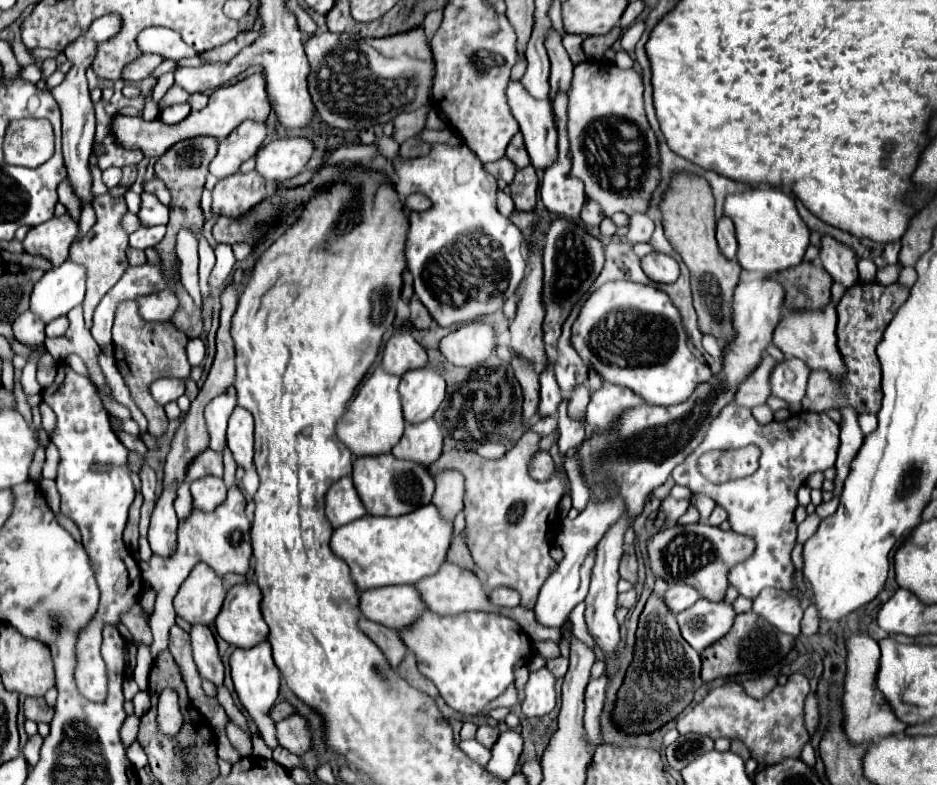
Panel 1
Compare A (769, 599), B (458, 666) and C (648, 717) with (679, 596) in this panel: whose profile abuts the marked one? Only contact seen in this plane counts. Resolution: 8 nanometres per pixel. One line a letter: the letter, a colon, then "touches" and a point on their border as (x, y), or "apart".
A: apart
B: apart
C: touches (668, 607)

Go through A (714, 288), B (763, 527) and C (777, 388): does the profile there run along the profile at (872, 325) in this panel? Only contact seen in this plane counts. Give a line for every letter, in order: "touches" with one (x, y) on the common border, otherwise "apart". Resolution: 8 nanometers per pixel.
A: apart
B: touches (813, 411)
C: touches (805, 391)

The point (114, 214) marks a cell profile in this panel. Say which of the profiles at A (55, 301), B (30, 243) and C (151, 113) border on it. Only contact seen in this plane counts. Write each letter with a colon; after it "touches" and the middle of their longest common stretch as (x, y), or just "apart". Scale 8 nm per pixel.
A: touches (85, 274)
B: touches (69, 247)
C: apart

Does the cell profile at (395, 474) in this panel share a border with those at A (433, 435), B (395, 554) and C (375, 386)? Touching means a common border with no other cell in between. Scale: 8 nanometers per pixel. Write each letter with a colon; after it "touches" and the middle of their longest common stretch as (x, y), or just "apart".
A: touches (408, 459)
B: touches (399, 515)
C: touches (372, 455)

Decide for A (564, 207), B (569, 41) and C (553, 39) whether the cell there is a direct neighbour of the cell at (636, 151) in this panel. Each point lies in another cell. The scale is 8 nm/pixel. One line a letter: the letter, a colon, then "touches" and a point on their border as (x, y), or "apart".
A: touches (568, 148)
B: touches (580, 62)
C: touches (571, 78)

